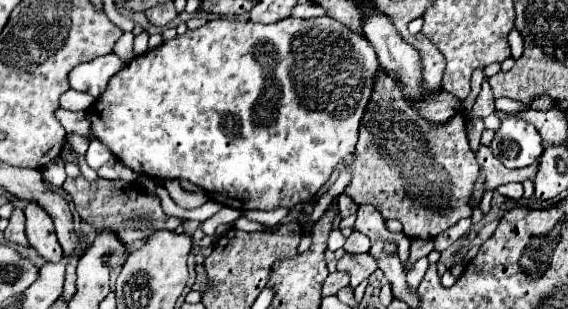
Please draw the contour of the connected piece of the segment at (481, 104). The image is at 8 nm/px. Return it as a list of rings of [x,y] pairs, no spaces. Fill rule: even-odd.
[[[484,79],[482,91],[480,91],[480,95],[478,95],[476,103],[474,103],[472,113],[474,113],[474,115],[480,115],[480,117],[488,117],[488,115],[492,115],[494,111],[496,111],[496,107],[494,107],[494,97],[492,97],[488,80]]]

